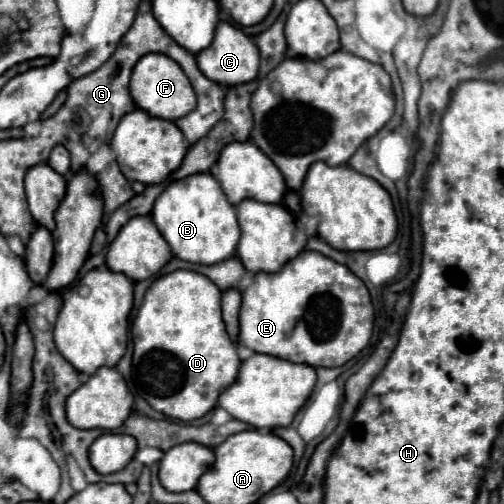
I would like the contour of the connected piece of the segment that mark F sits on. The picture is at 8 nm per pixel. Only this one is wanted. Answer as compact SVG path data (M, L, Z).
M148 53L136 63L130 77L130 95L136 107L146 111L150 117L166 121L176 121L196 109L196 95L188 77L184 75L184 71L176 61L172 61L162 53Z

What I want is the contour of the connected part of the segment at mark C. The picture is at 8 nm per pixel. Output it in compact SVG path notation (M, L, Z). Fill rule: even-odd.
M224 21L218 23L212 45L208 49L200 51L196 55L196 61L198 61L198 69L202 71L204 77L208 77L220 85L228 85L228 87L254 81L258 75L258 65L260 65L258 47L254 45L252 37L248 37L246 33L242 33L240 29L236 29L234 25L224 23Z

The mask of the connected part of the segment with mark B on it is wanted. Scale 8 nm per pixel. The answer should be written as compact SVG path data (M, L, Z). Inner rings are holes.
M194 173L190 177L172 181L156 199L152 221L166 237L172 253L190 263L214 265L230 259L240 237L236 209L226 201L222 187L210 173Z

